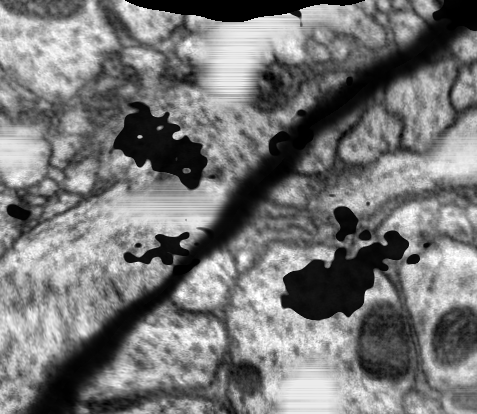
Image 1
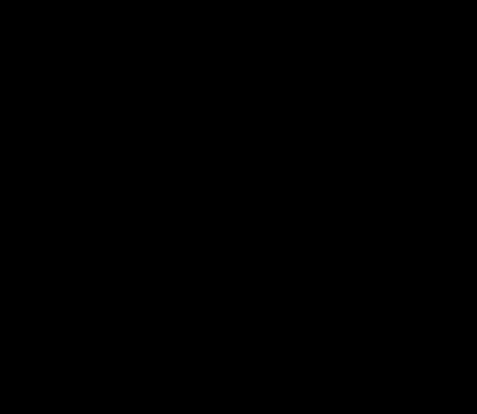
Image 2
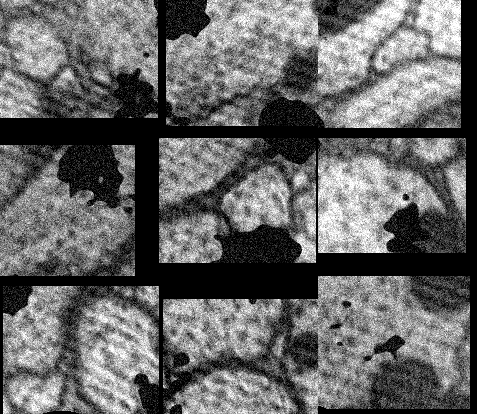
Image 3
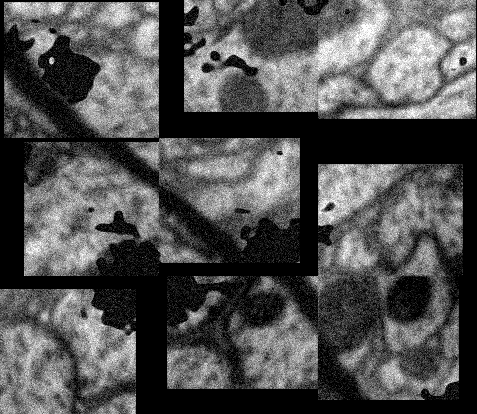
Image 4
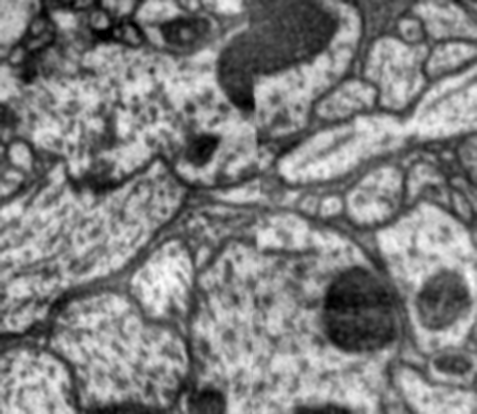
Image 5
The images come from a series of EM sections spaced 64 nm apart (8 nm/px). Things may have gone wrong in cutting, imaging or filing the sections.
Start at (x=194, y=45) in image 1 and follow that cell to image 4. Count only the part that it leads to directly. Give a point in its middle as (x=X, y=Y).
(x=119, y=13)

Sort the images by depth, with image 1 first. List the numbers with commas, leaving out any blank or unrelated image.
1, 5, 3, 4

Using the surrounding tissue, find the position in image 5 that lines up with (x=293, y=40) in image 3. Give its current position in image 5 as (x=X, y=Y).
(x=190, y=109)

